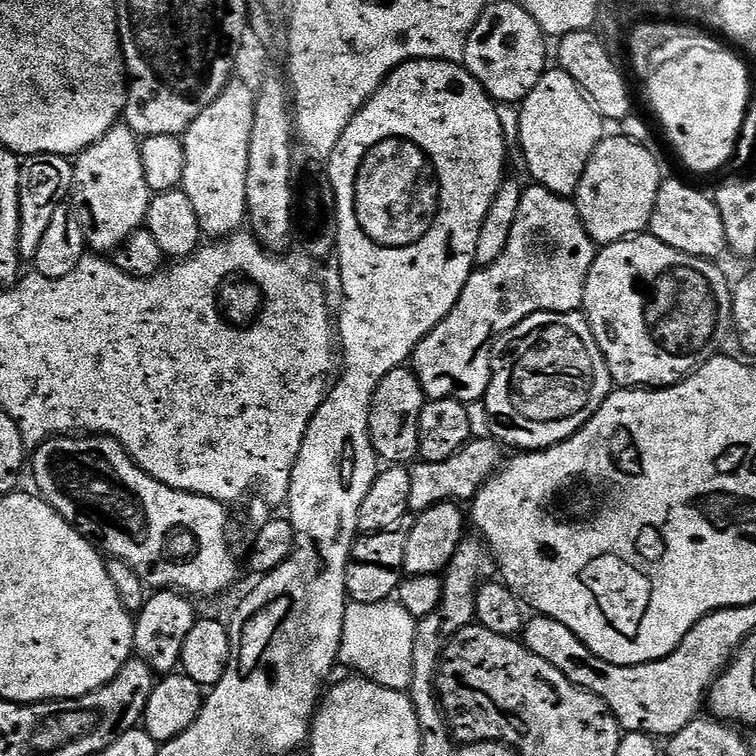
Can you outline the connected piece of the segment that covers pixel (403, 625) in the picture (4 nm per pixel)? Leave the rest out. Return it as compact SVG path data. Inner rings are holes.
M399 601L382 603L350 602L343 618L342 642L339 644L339 663L346 665L353 673L385 686L387 689L407 691L413 674L414 634L418 620Z

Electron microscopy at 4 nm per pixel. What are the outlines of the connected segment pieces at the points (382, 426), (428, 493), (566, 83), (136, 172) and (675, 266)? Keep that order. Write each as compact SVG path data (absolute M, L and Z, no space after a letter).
M401 366L390 370L390 374L378 382L378 390L370 406L370 438L377 457L385 465L408 466L419 457L418 426L425 403L424 391L411 367Z
M473 438L458 450L458 454L446 458L446 462L417 463L411 469L409 509L419 514L436 504L471 502L481 486L501 467L500 451L501 445L495 439Z
M562 70L552 71L545 71L538 86L534 86L519 105L520 148L524 151L528 172L539 187L572 198L580 188L590 158L605 139L606 124L596 105L585 96L570 74Z
M118 122L98 142L75 157L70 204L84 225L84 238L93 253L115 253L128 241L130 234L145 227L154 194L150 186L146 186L140 145L136 132Z
M637 234L629 236L626 240L619 240L613 244L605 244L597 251L596 261L588 275L588 285L584 295L583 311L588 318L593 334L596 335L598 346L606 358L608 368L612 372L612 379L620 388L667 388L676 384L685 376L691 376L701 364L711 360L721 351L724 339L730 336L734 325L732 322L732 288L730 280L724 277L724 272L719 268L719 263L703 260L690 254L682 254L682 250L674 250L674 246L666 246L658 237L651 234Z

